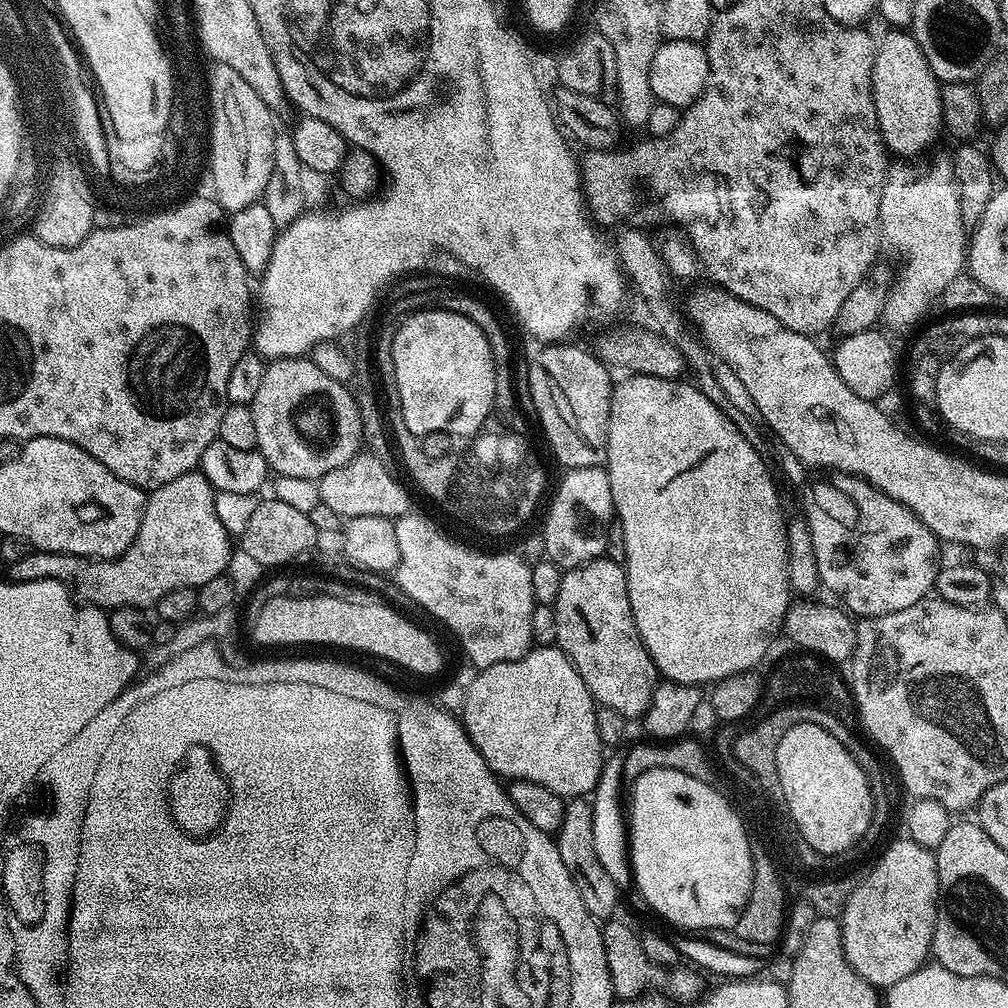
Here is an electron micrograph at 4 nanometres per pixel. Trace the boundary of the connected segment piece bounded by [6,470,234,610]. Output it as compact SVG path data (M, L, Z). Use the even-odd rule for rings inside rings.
M193 470L182 474L182 478L174 478L174 482L166 482L166 486L158 486L147 493L138 534L121 556L115 556L113 560L93 560L86 556L71 556L61 552L29 550L22 558L18 558L18 562L7 565L7 579L12 582L56 580L75 593L85 605L103 610L151 609L170 590L199 589L212 578L218 578L229 571L227 568L232 560L234 540L228 535L226 526L222 526L222 518L218 518L216 494L216 489L203 472Z

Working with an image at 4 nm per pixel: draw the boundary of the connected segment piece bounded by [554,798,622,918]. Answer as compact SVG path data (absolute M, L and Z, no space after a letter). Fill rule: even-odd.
M569 799L564 806L562 826L559 832L555 833L554 839L558 846L558 854L562 854L562 862L566 865L566 870L570 870L570 874L578 886L578 894L582 894L582 902L586 902L586 910L590 910L590 914L594 917L608 918L615 913L612 911L615 910L622 892L616 887L613 879L606 874L605 867L598 862L597 851L594 850L593 843L593 815L591 812L592 806L587 799Z

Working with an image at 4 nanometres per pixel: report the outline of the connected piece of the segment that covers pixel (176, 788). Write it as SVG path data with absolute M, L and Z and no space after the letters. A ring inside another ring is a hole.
M192 752L192 760L184 764L184 772L172 784L172 808L176 808L176 820L180 820L176 836L184 836L188 844L220 840L228 820L232 820L232 804L236 804L236 792L232 792L232 776L224 772L224 764L220 760L204 760L204 752Z

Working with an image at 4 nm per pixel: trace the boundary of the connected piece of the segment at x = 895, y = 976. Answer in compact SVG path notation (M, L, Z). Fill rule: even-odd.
M912 844L896 845L873 872L872 879L852 897L851 903L846 904L839 917L842 946L850 966L877 990L886 990L894 982L902 982L902 978L917 972L929 959L936 925L936 905L940 899L938 870L931 860L933 853L921 852Z

